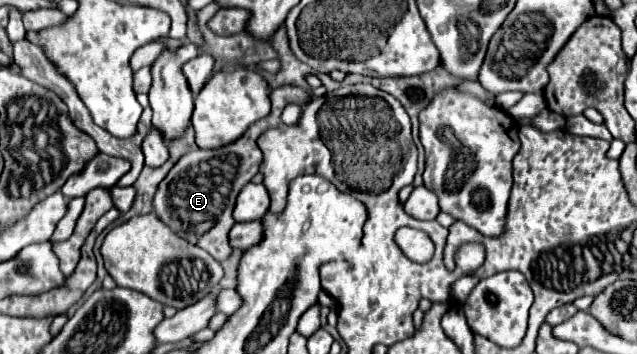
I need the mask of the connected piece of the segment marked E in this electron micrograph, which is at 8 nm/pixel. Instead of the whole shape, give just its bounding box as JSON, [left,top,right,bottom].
[154,84,312,262]

